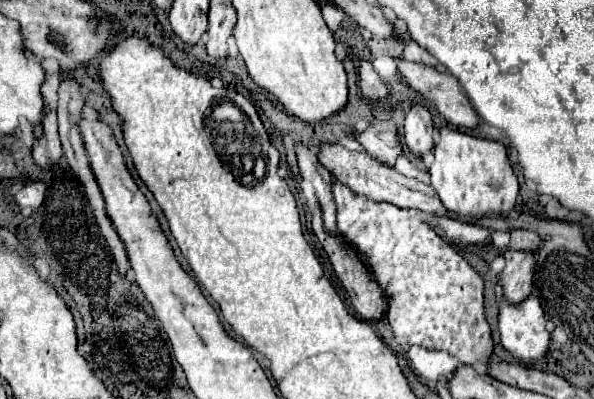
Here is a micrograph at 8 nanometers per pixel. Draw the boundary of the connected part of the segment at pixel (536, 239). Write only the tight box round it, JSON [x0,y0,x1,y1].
[510,229,542,251]

